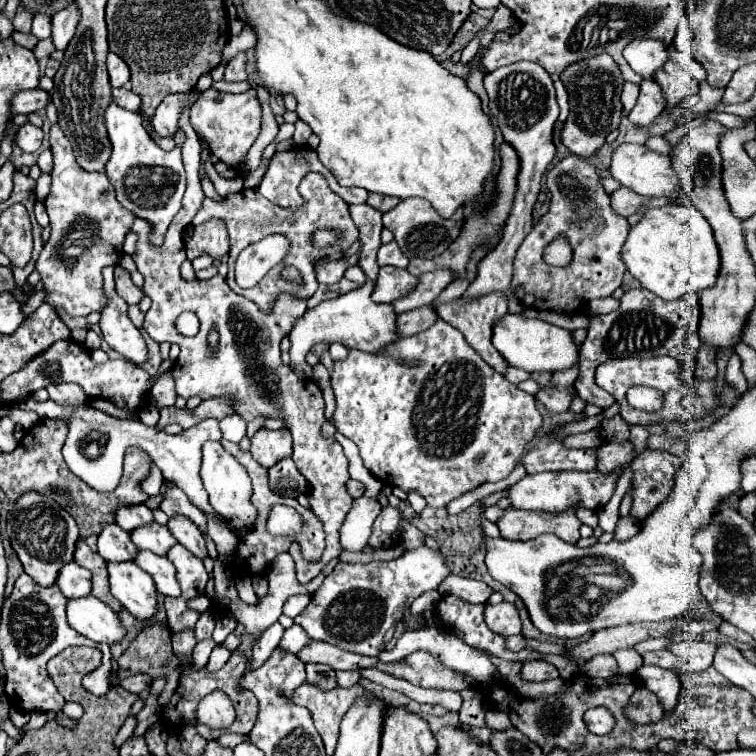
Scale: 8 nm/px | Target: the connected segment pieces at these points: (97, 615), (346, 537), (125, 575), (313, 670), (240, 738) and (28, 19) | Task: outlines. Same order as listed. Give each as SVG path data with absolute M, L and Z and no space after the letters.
M94 595L84 599L68 599L68 623L72 629L96 643L114 645L126 637L120 617L112 611L112 607Z
M358 497L340 529L340 539L344 551L362 551L368 543L368 535L376 515L380 513L382 505L372 497Z
M108 563L110 591L136 621L152 621L158 593L152 577L136 563Z
M306 663L306 675L308 675L308 683L328 691L336 687L336 677L334 677L334 669L328 665L316 665L316 663Z
M224 733L224 735L220 737L220 743L222 743L224 747L230 747L230 749L234 749L236 745L240 745L240 743L248 741L248 739L250 739L248 735L234 735L234 733Z
M20 3L20 5L18 5L18 11L16 11L16 17L12 19L14 29L16 29L16 31L22 31L22 33L30 33L32 19L34 19L32 11L28 11L28 9L26 9L26 7Z

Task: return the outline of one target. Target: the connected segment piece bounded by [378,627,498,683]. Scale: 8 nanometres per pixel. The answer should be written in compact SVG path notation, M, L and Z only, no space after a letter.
M424 627L424 629L420 629L420 631L406 631L404 635L397 640L396 647L394 647L392 651L380 653L378 659L380 659L380 661L386 661L386 663L388 663L388 661L398 661L398 659L404 659L417 650L430 651L430 653L432 653L440 663L444 663L446 667L458 669L458 671L462 671L462 673L466 673L466 675L472 675L472 677L474 677L476 681L480 681L480 683L490 683L490 681L494 681L494 679L498 677L498 675L496 675L496 667L490 663L486 651L472 649L472 647L468 647L464 641L456 639L456 635L444 633L444 631L440 631L438 627Z

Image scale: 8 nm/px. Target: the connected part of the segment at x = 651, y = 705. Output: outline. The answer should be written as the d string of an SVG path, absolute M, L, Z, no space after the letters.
M641 685L630 697L630 703L624 707L624 715L632 719L632 723L636 725L646 725L646 723L660 721L664 711L658 697L650 689Z

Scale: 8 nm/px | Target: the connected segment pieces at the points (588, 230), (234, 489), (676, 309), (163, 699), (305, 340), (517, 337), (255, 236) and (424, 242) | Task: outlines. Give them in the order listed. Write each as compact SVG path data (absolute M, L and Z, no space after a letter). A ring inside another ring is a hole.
M568 155L550 167L546 171L546 185L550 191L550 209L516 253L512 293L524 307L576 313L586 309L592 299L608 297L622 285L626 265L620 257L620 249L628 235L628 221L612 211L610 195L604 191L596 169L580 157ZM560 233L568 237L574 249L574 259L568 267L546 267L542 251Z
M208 441L202 445L202 471L200 471L204 489L210 495L212 507L234 527L236 531L250 531L258 517L258 509L252 505L252 483L246 469L230 455L220 443Z
M626 289L624 295L620 297L620 307L608 315L590 315L588 323L588 335L584 345L580 347L580 373L574 383L576 393L592 405L598 405L600 409L606 409L614 403L614 399L594 383L594 371L600 363L608 359L618 359L618 357L642 357L642 353L648 353L648 357L658 357L658 355L672 355L680 365L692 367L696 365L696 355L700 349L700 339L696 335L698 323L700 323L700 301L698 295L684 295L684 299L676 299L672 303L664 303L662 299L656 299L650 291L644 289Z
M152 623L144 633L140 633L131 643L130 647L124 651L122 656L118 659L118 671L110 674L109 681L117 676L120 679L130 677L130 675L138 675L138 673L146 673L152 679L165 676L166 683L164 690L158 696L158 704L163 707L166 705L175 693L178 687L180 671L178 670L179 660L173 654L172 645L170 645L170 629L164 629L158 623Z
M369 279L354 291L348 291L346 295L340 295L336 299L324 301L320 305L316 305L314 309L306 311L302 319L298 319L298 323L294 325L292 333L288 335L292 341L290 347L290 367L292 371L296 371L296 375L300 377L312 377L312 367L306 363L306 353L312 349L314 343L326 341L326 343L342 343L348 349L360 349L366 353L380 353L384 347L388 347L390 343L398 341L398 325L396 325L396 311L392 305L380 305L372 301L372 292L374 291L374 282Z
M506 313L504 317L496 319L492 327L492 343L510 365L524 369L528 373L532 371L556 373L572 367L578 361L578 347L570 337L570 331L550 325L542 319L526 317L522 313Z
M308 173L302 183L298 185L300 189L300 195L304 199L304 205L296 211L292 209L282 209L274 203L270 203L266 197L262 197L258 193L258 189L244 189L240 193L234 193L234 195L228 195L228 199L224 203L216 203L212 199L204 199L200 211L196 213L196 217L192 219L194 225L198 223L204 223L212 217L218 217L218 219L224 219L226 225L228 225L228 233L230 233L230 259L228 259L228 285L234 289L235 293L240 293L242 297L246 299L252 299L264 313L268 313L272 309L272 305L276 303L276 299L286 293L286 283L282 283L278 279L278 273L282 271L282 267L274 267L272 273L268 273L258 285L256 289L243 289L236 285L234 281L234 263L236 263L236 257L240 255L240 251L248 245L248 243L256 243L260 241L262 237L266 235L272 235L272 233L288 233L288 241L290 241L290 249L288 249L288 265L294 265L300 273L302 273L302 279L304 279L304 285L300 287L300 291L292 293L294 297L300 297L300 299L308 299L312 297L312 293L316 291L316 279L314 279L314 267L312 267L312 259L314 257L320 257L320 255L330 255L332 251L346 251L356 239L356 225L350 217L350 211L348 211L348 205L328 187L326 179L320 175L320 173ZM320 227L334 227L334 233L338 235L338 241L336 245L332 247L316 247L312 243L312 235L314 231L318 231Z
M404 199L400 201L392 211L384 213L384 227L390 229L394 233L394 241L398 243L398 247L402 249L402 253L408 259L434 259L436 255L444 253L450 243L460 235L462 223L464 223L464 209L460 207L460 211L456 211L456 215L452 215L452 219L440 219L440 215L436 215L436 211L432 211L432 205L424 199Z

